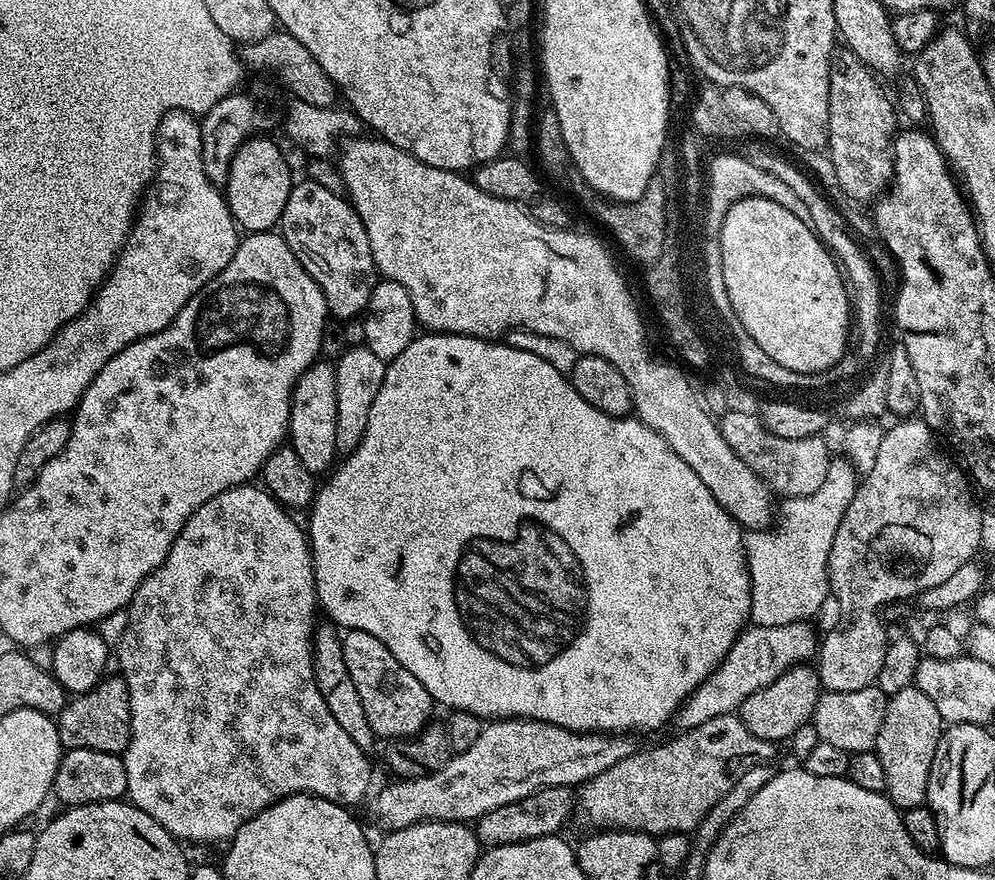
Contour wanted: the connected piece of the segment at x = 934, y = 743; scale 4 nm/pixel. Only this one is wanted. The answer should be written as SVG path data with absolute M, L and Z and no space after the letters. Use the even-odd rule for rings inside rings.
M913 686L898 690L898 694L888 697L886 718L882 722L882 730L878 730L874 751L886 774L884 792L897 808L919 808L927 801L930 766L945 727L937 707L919 688Z

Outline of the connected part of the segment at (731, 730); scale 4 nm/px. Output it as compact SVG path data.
M736 714L710 718L710 722L702 722L702 726L694 726L676 735L680 736L666 741L665 744L656 744L653 748L642 749L641 752L640 749L634 750L629 756L622 758L622 762L614 762L614 766L610 766L610 770L602 770L602 774L598 774L592 780L587 780L585 784L579 785L578 791L574 796L575 819L578 818L582 823L589 824L589 829L592 830L645 832L645 834L653 838L670 835L672 832L691 833L700 825L702 818L706 818L706 814L714 806L714 802L718 802L718 798L722 798L722 794L726 794L726 790L730 790L730 786L734 786L734 782L738 782L738 778L742 778L742 774L746 774L746 770L771 761L773 759L771 756L775 754L777 748L773 741L763 740L754 734L750 734L750 730L746 730L746 726L740 721L739 715Z

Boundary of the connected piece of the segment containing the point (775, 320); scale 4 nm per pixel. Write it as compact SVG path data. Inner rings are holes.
M752 195L735 201L730 206L725 221L722 222L720 242L722 250L722 276L726 282L726 294L730 298L730 306L738 318L740 327L748 331L750 338L754 338L754 342L758 342L758 346L762 350L766 350L766 354L770 354L770 358L774 358L774 362L778 362L778 366L786 366L786 370L824 374L827 368L834 367L843 358L844 351L848 348L848 336L850 337L850 301L847 290L844 288L844 278L839 263L834 259L826 245L821 242L819 236L812 231L809 221L803 215L790 211L787 204L780 204L777 201L772 201L770 198Z

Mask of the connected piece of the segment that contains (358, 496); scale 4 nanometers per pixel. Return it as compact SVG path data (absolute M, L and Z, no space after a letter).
M449 332L420 334L406 346L393 360L387 361L384 370L382 390L378 390L378 398L374 398L374 406L370 406L370 422L366 426L366 434L356 449L347 453L331 469L328 481L321 483L316 489L316 499L310 505L308 516L308 540L312 543L312 572L316 575L314 587L319 607L328 611L327 619L344 630L366 630L366 634L374 634L426 686L433 701L445 704L445 709L458 712L469 712L485 721L523 718L525 720L541 720L554 726L562 726L571 732L615 732L617 734L637 734L636 732L652 732L675 717L684 699L706 679L724 660L724 655L734 646L734 642L746 627L751 610L751 583L748 580L748 562L744 550L745 537L742 529L732 517L716 501L714 494L678 458L678 454L650 426L646 426L639 418L627 416L611 416L596 409L578 394L571 379L565 373L554 370L550 362L542 362L535 354L526 354L526 350L510 347L506 342L495 339L484 340L480 336L459 336Z

